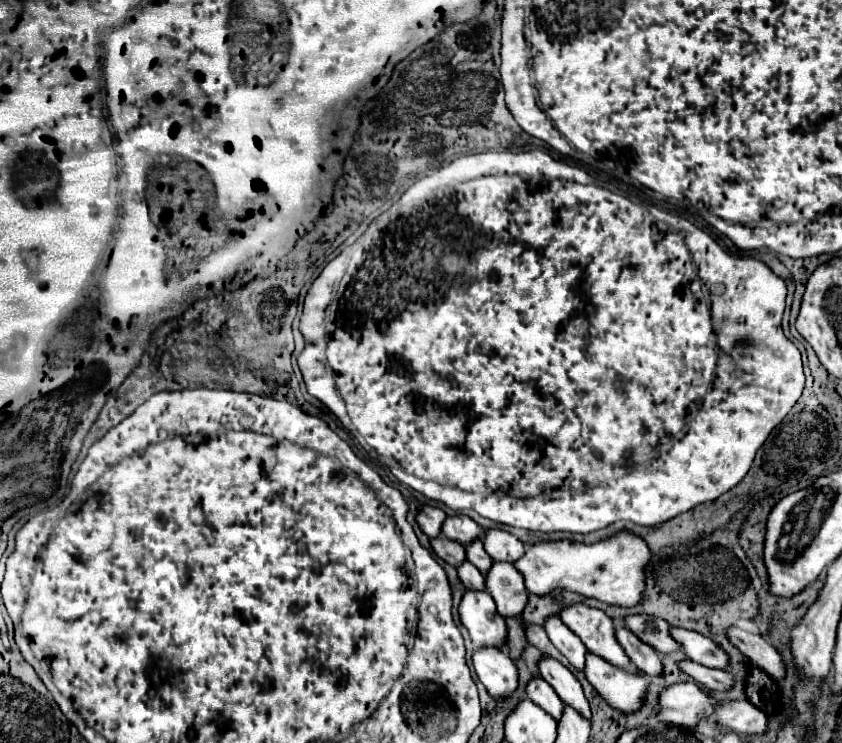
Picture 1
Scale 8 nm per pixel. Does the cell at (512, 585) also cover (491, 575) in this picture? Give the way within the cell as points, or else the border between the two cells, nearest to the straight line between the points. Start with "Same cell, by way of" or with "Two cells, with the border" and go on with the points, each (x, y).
Same cell, by way of (514, 578)

